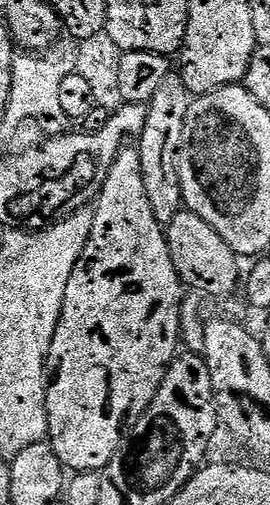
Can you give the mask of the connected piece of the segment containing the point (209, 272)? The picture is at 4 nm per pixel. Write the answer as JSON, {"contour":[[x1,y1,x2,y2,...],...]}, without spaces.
{"contour":[[181,211,174,215,174,219,166,226,166,236,170,259,174,259,174,267,187,288,189,285,208,297,220,297,219,299,227,299,241,288,241,258,226,243,226,239,222,239,222,235,218,235,218,231,210,227,210,223,206,223,198,215]]}

